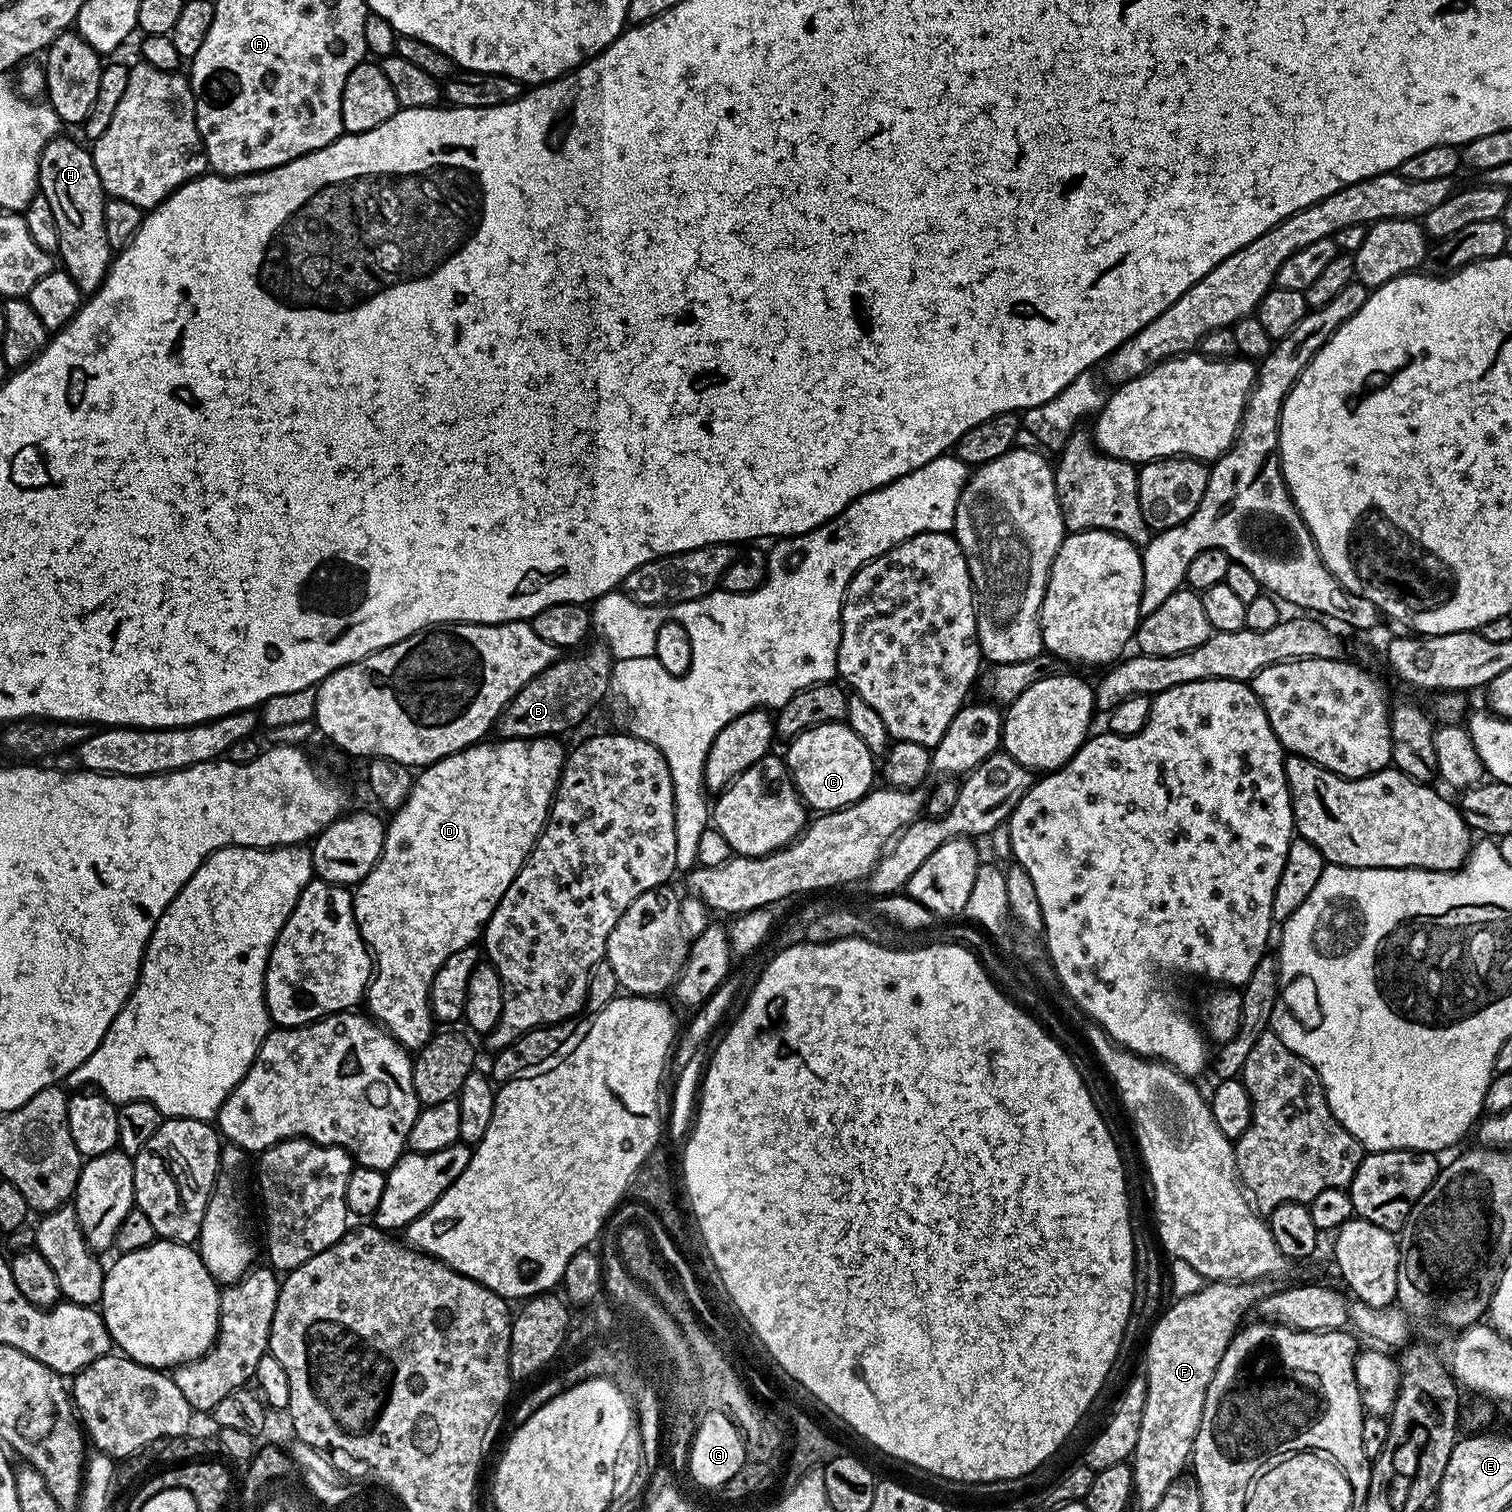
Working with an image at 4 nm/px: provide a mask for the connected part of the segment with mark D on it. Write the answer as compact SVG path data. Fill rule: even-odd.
M535 736L533 740L505 740L500 738L495 742L497 744L488 744L489 742L472 744L460 752L436 760L427 768L419 769L415 773L412 789L406 798L406 802L402 802L402 806L391 813L392 821L390 819L387 821L384 829L384 849L374 866L374 870L370 870L370 874L366 874L363 882L355 885L354 888L352 898L354 918L360 931L360 937L367 944L374 961L374 979L369 983L366 993L367 1015L375 1020L388 1035L393 1036L398 1043L409 1050L419 1050L432 1039L434 1017L428 999L434 978L450 954L475 945L481 939L484 926L494 914L502 894L506 894L510 882L514 882L514 878L520 873L520 867L524 865L528 855L532 853L536 839L540 837L540 833L544 830L544 823L548 821L548 813L556 795L556 786L560 782L560 772L564 769L566 748L559 744L561 742L559 739L551 736Z

